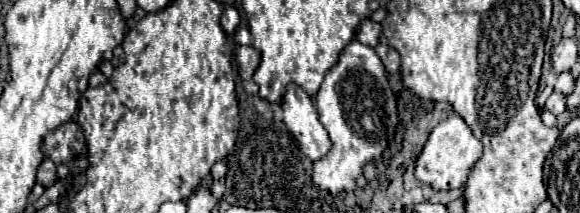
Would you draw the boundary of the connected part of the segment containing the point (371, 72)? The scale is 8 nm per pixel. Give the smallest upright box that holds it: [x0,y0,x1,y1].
[312,41,400,193]

